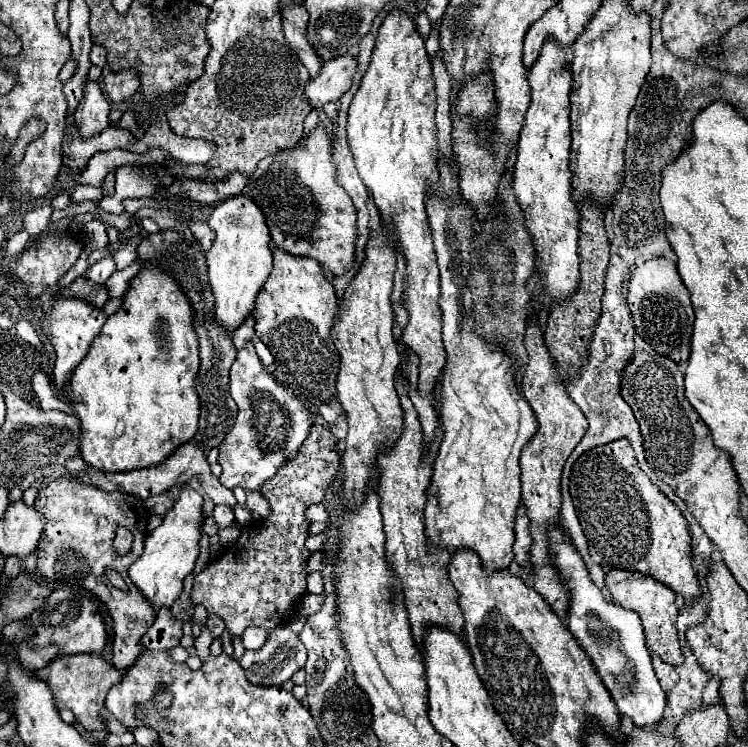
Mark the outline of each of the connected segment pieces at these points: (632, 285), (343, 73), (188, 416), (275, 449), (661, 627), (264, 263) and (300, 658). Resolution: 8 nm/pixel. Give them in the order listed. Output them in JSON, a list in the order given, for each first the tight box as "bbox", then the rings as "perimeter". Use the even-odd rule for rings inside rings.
[{"bbox":[624,257,694,365],"perimeter":[[[658,257],[636,265],[634,275],[624,285],[624,295],[632,311],[636,333],[660,355],[684,365],[690,357],[690,337],[694,329],[694,311],[690,293],[682,283],[676,265],[670,259]]]},{"bbox":[304,53,358,107],"perimeter":[[[350,53],[332,61],[324,61],[320,75],[316,79],[310,79],[310,83],[304,89],[304,95],[308,97],[310,105],[322,107],[328,101],[338,101],[352,87],[356,69],[358,61]]]},{"bbox":[68,267,200,473],"perimeter":[[[144,267],[124,293],[122,309],[108,317],[100,335],[92,341],[88,355],[72,373],[68,399],[82,427],[82,459],[100,471],[122,473],[158,465],[172,449],[188,443],[198,429],[200,415],[200,401],[194,389],[198,367],[198,339],[192,327],[192,307],[188,299],[178,283],[160,267]]]},{"bbox":[220,341,314,491],"perimeter":[[[250,341],[238,351],[230,369],[230,395],[238,405],[238,417],[232,431],[220,443],[220,483],[228,489],[242,487],[260,491],[260,485],[268,477],[274,477],[278,467],[296,455],[308,437],[314,417],[304,401],[288,393],[270,373],[264,371]]]},{"bbox":[606,569,684,665],"perimeter":[[[612,569],[606,575],[606,587],[612,595],[612,603],[616,603],[624,609],[632,609],[634,613],[640,615],[648,651],[656,653],[668,665],[680,665],[684,661],[684,657],[680,651],[678,631],[676,631],[676,617],[678,617],[676,593],[652,577],[646,577],[642,573],[624,571],[624,569]]]},{"bbox":[206,197,272,333],"perimeter":[[[228,197],[216,205],[208,221],[216,239],[206,253],[210,285],[216,297],[216,319],[232,333],[252,311],[258,291],[272,271],[272,239],[260,207],[250,197]]]},{"bbox":[240,625,306,687],"perimeter":[[[280,625],[278,629],[272,629],[272,635],[258,651],[244,651],[240,659],[240,667],[244,667],[244,673],[250,683],[260,687],[280,687],[284,681],[288,681],[298,669],[302,669],[306,663],[306,647],[298,639],[298,635],[288,627]]]}]

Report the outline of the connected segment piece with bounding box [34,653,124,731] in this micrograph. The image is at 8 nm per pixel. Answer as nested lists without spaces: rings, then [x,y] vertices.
[[[86,653],[86,655],[60,655],[46,669],[36,671],[34,675],[36,679],[48,683],[48,687],[54,693],[54,705],[58,709],[70,709],[76,715],[78,723],[88,731],[104,731],[106,727],[98,719],[98,711],[104,707],[108,689],[124,677],[124,671],[114,669],[96,653]]]

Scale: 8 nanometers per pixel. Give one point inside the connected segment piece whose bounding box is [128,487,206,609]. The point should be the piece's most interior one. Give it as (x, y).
(170, 551)

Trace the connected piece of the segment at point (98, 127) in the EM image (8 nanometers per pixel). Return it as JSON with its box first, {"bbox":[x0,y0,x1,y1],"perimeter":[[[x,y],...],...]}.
{"bbox":[74,81,110,139],"perimeter":[[[86,81],[84,99],[80,101],[74,113],[76,123],[80,127],[80,135],[86,139],[96,133],[102,133],[110,125],[108,113],[110,113],[110,103],[100,91],[100,85],[96,81]]]}

